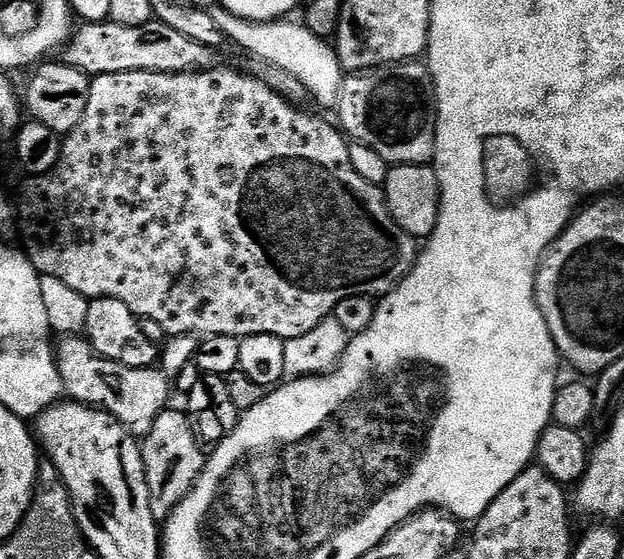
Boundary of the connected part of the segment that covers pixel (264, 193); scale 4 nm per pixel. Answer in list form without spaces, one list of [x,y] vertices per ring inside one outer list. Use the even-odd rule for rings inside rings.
[[[213,68],[210,70],[197,70],[190,74],[163,74],[162,72],[114,72],[113,74],[97,74],[91,79],[92,87],[90,96],[86,104],[86,112],[82,112],[82,120],[63,139],[60,147],[60,159],[58,164],[50,172],[37,174],[27,179],[24,191],[20,194],[20,206],[18,202],[18,234],[22,239],[23,249],[29,258],[32,259],[32,267],[45,278],[62,280],[66,288],[74,288],[74,292],[82,292],[82,296],[88,299],[109,298],[110,300],[122,300],[126,308],[137,318],[149,318],[158,324],[162,324],[165,335],[175,336],[178,334],[190,334],[193,336],[230,336],[231,338],[249,338],[250,336],[278,336],[282,339],[297,338],[306,336],[310,328],[318,328],[318,324],[323,318],[329,317],[335,311],[346,296],[383,296],[391,292],[394,287],[412,271],[412,265],[416,263],[418,257],[417,239],[411,238],[390,216],[388,204],[384,200],[383,189],[358,176],[354,172],[354,164],[350,164],[349,139],[335,125],[323,122],[320,118],[315,118],[312,114],[307,114],[307,109],[293,106],[291,102],[272,89],[263,77],[251,78],[248,74],[239,74],[236,70],[220,70]]]

